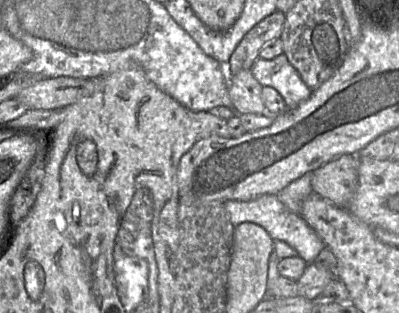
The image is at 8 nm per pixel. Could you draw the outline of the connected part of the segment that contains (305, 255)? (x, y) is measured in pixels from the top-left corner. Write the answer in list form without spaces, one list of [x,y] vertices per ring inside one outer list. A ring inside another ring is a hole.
[[[264,194],[252,200],[228,200],[224,203],[234,226],[243,222],[252,222],[262,226],[276,240],[287,242],[296,249],[307,264],[313,263],[324,248],[324,242],[318,234],[306,223],[300,214],[288,210],[276,194]]]

